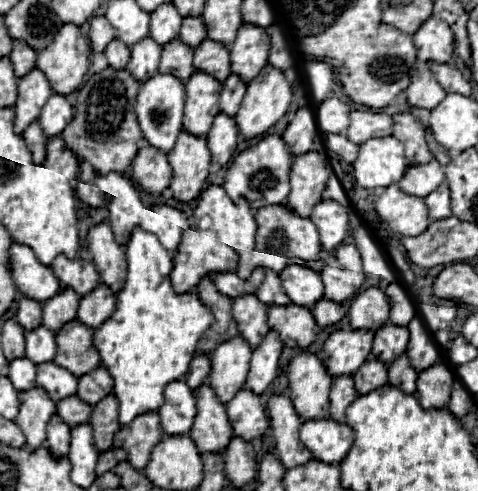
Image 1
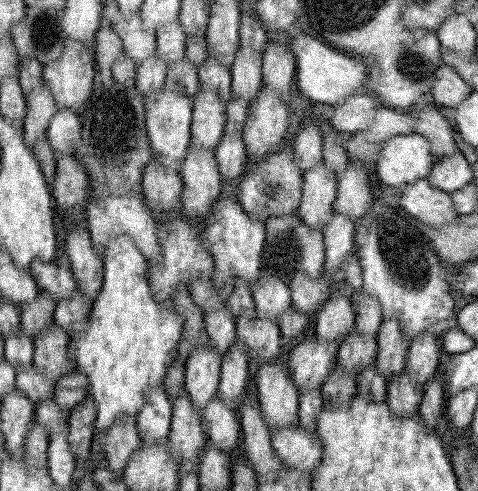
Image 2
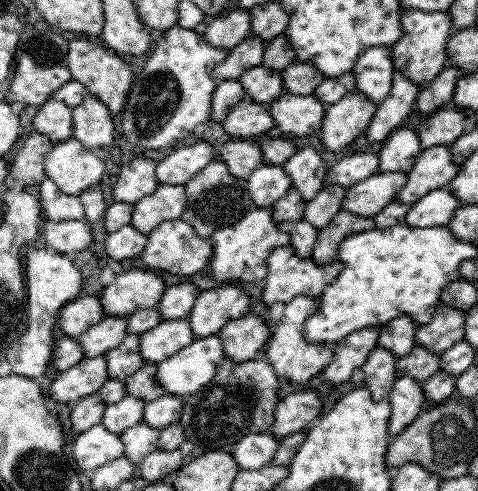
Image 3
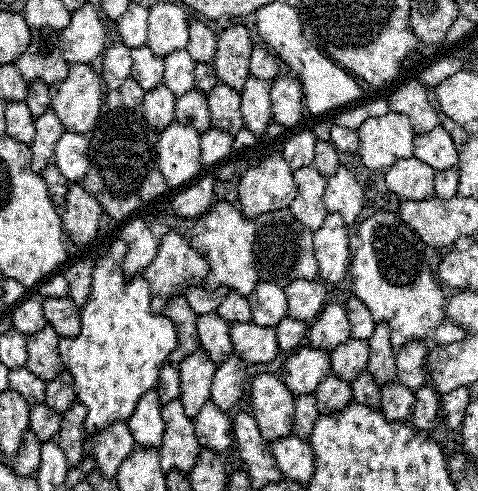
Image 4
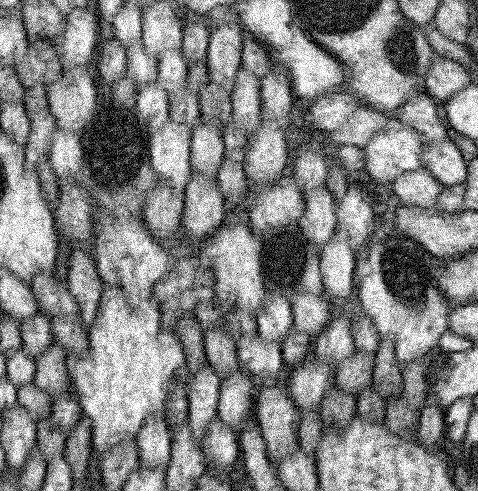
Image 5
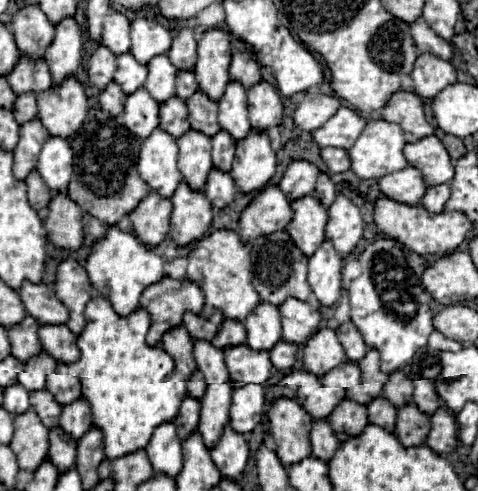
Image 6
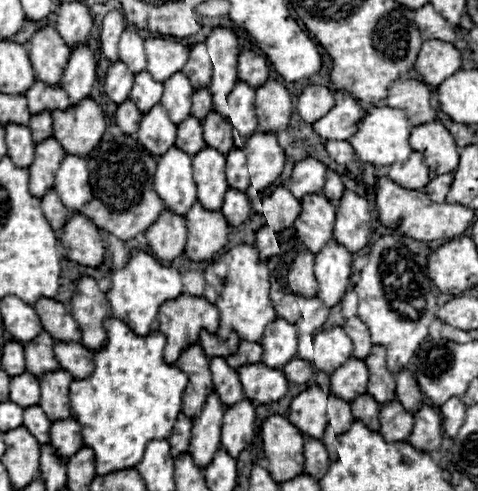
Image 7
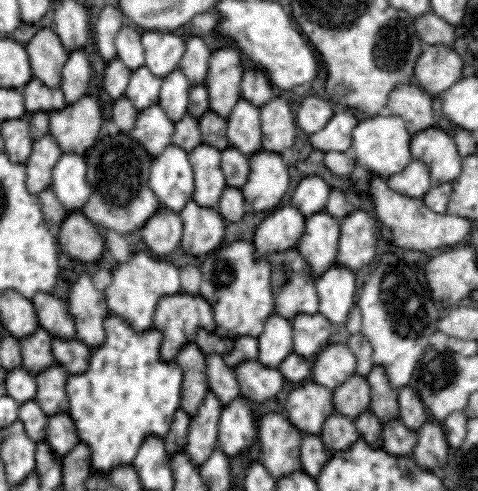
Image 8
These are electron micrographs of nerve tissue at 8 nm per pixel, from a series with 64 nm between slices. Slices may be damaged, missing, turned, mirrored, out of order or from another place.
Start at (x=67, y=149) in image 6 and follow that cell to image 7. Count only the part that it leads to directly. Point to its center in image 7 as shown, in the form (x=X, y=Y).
(x=72, y=182)

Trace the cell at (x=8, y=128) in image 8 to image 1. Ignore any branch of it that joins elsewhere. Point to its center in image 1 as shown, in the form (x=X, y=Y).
(x=5, y=84)

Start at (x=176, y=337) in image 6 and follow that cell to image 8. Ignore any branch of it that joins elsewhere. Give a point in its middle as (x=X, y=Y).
(x=193, y=362)

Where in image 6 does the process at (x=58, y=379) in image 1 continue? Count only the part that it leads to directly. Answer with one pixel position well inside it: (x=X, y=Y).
(x=50, y=411)

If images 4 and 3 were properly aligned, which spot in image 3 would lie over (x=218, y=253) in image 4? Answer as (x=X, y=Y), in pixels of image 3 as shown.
(x=262, y=246)

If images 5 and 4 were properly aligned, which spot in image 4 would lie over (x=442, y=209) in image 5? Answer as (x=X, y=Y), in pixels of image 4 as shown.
(x=432, y=194)

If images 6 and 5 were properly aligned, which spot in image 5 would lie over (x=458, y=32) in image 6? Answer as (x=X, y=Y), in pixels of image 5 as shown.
(x=470, y=32)

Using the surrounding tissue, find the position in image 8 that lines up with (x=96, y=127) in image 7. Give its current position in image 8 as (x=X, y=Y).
(x=92, y=117)

